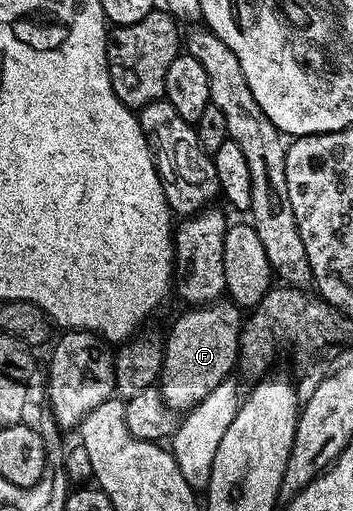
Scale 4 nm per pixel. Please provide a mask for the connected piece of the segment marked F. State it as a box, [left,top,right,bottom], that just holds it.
[160,301,244,413]

